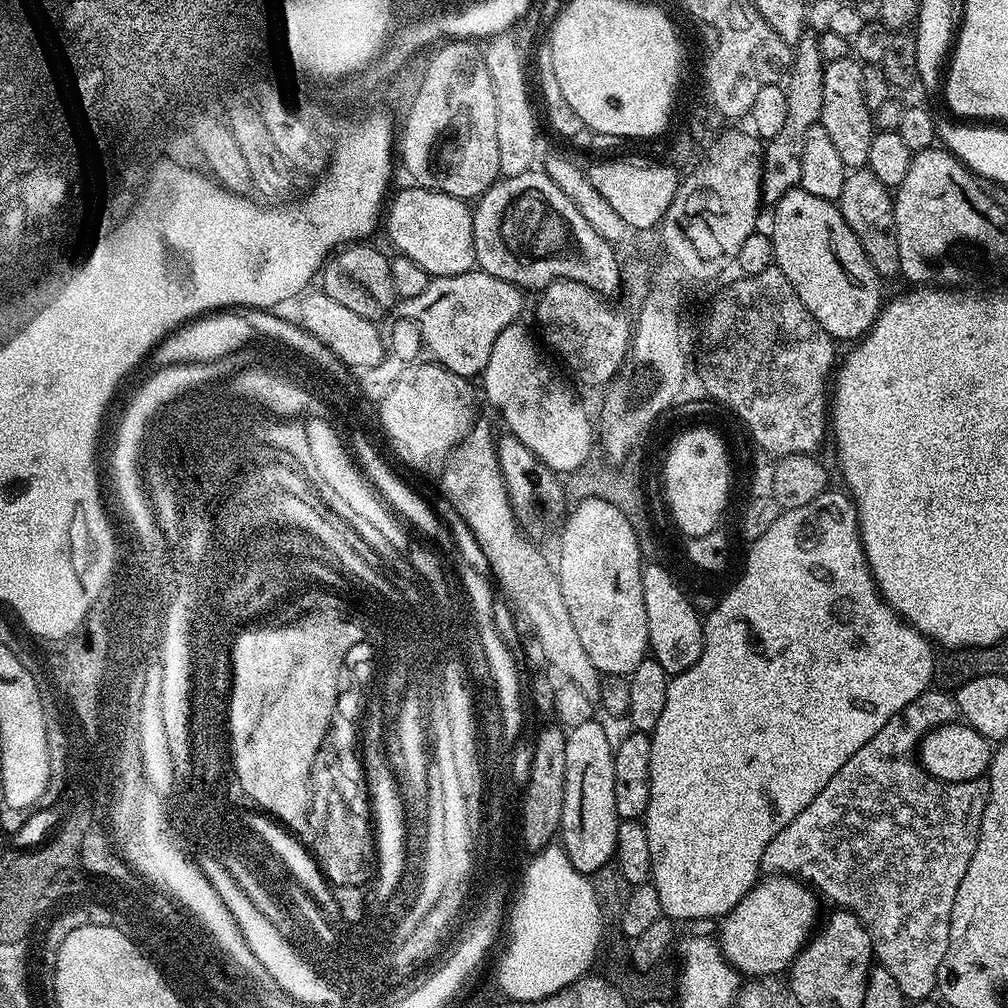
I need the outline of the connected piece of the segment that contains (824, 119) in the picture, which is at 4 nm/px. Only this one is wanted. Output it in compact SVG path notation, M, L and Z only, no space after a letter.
M849 55L827 61L823 69L824 89L819 124L826 130L826 134L830 134L830 142L834 142L845 169L863 169L870 158L870 144L874 135L874 113L866 106L866 98L862 94L864 65Z

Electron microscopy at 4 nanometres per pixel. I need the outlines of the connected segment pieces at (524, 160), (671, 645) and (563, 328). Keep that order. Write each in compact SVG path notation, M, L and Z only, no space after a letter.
M507 32L491 37L485 47L485 60L490 70L491 81L494 82L495 106L498 114L498 154L499 168L503 177L517 177L518 174L531 171L537 162L528 160L528 154L537 152L542 142L538 128L538 118L528 94L526 80L526 52L522 39Z
M649 563L644 568L644 605L648 623L648 647L651 659L656 660L669 674L685 672L698 662L704 649L704 620L696 613L688 596L676 585L663 563Z
M556 280L539 293L540 305L536 308L536 316L544 327L544 336L548 344L564 359L564 364L584 384L607 385L620 371L630 347L633 325L628 324L624 316L619 316L601 293L593 292L585 284L579 284L573 280Z

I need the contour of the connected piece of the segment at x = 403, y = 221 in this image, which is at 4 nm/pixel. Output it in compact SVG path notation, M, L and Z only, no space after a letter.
M409 186L401 187L398 192L400 193L398 193L396 197L394 197L395 195L391 197L390 207L386 212L386 224L388 220L388 236L390 239L392 239L393 246L396 247L395 251L403 256L410 257L414 262L418 262L418 266L422 266L422 270L426 270L429 277L432 278L438 276L457 276L458 274L462 274L463 272L473 271L474 265L476 264L476 251L474 250L474 226L472 225L473 209L469 207L469 205L465 203L465 201L454 198L453 196L451 196L450 194L446 194L445 192L436 192L435 190L433 190L433 188Z

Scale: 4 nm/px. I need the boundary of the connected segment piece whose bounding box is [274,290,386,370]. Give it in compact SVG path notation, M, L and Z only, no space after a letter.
M305 290L290 298L282 298L282 302L276 304L274 313L278 318L293 323L302 331L308 331L314 338L324 343L339 358L345 369L365 370L370 366L381 366L386 351L386 341L381 329L375 328L377 325L371 319L354 314L349 307L334 301L324 291L312 291Z

